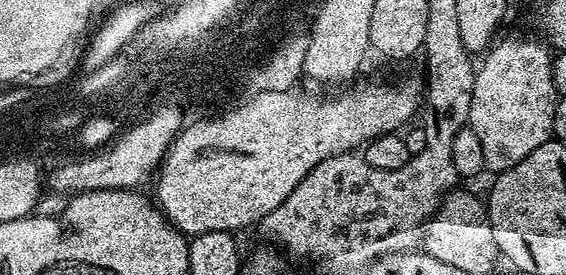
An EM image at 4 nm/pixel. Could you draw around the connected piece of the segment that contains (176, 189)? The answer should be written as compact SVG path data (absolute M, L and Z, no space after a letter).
M353 82L348 85L338 96L320 96L317 92L296 92L296 87L287 87L285 89L273 89L271 94L265 97L258 97L253 100L248 107L240 107L240 111L232 111L232 116L226 114L223 118L215 118L215 124L200 124L190 129L182 127L173 145L165 153L164 159L160 163L159 171L156 173L157 180L157 196L155 195L155 203L161 210L161 215L177 229L178 232L186 237L192 238L199 234L207 234L211 230L219 230L220 232L236 233L237 228L245 228L248 224L256 225L267 214L271 214L271 210L275 210L287 198L287 194L291 194L291 190L295 190L295 186L299 186L299 182L303 182L303 178L307 178L307 174L311 174L311 170L315 166L319 166L319 162L323 162L332 156L338 156L344 152L353 152L362 146L374 140L376 136L382 136L388 132L397 132L404 129L410 123L409 119L413 116L413 111L418 111L419 96L412 92L409 88L400 88L397 84L357 84Z

